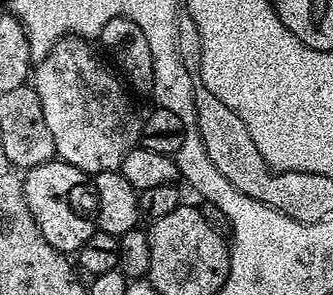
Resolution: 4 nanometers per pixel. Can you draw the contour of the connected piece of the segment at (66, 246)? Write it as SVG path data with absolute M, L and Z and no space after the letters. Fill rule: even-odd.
M56 157L50 159L47 163L42 163L36 167L26 168L23 180L23 196L29 205L29 213L41 229L41 237L53 245L53 249L64 253L77 253L85 241L96 231L96 226L90 218L78 215L71 208L71 203L67 198L71 191L75 191L85 182L85 176L82 171L78 171L73 165L64 163L62 159Z

